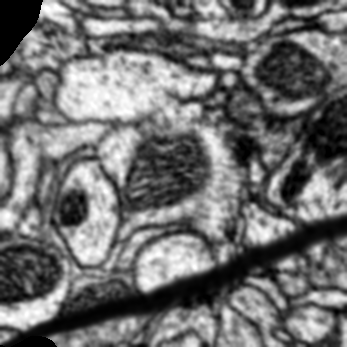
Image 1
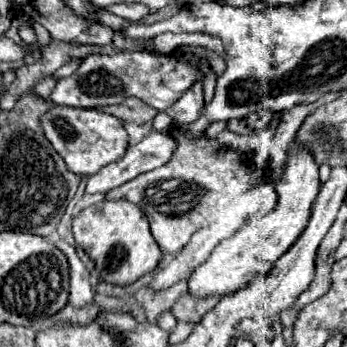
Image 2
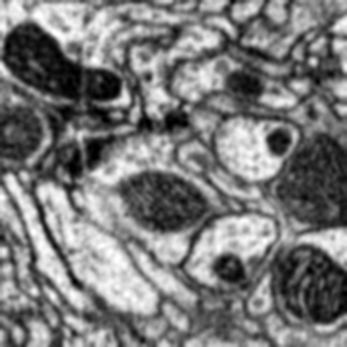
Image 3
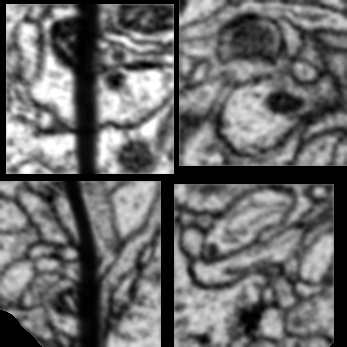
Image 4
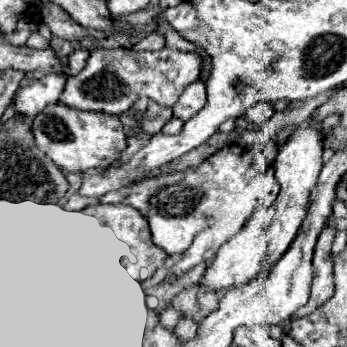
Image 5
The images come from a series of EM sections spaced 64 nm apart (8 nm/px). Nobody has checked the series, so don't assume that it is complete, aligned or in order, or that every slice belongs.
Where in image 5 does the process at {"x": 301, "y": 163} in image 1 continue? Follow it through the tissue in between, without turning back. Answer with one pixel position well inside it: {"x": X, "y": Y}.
{"x": 296, "y": 51}

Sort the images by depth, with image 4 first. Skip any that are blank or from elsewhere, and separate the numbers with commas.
4, 5, 2, 3, 1

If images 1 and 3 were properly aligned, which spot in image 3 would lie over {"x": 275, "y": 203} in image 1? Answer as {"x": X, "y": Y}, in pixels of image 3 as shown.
{"x": 125, "y": 90}

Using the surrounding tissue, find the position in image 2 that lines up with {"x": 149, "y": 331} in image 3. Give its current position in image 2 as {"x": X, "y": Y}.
{"x": 195, "y": 320}

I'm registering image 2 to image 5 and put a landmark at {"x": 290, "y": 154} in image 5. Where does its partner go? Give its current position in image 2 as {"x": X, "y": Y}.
{"x": 290, "y": 160}

